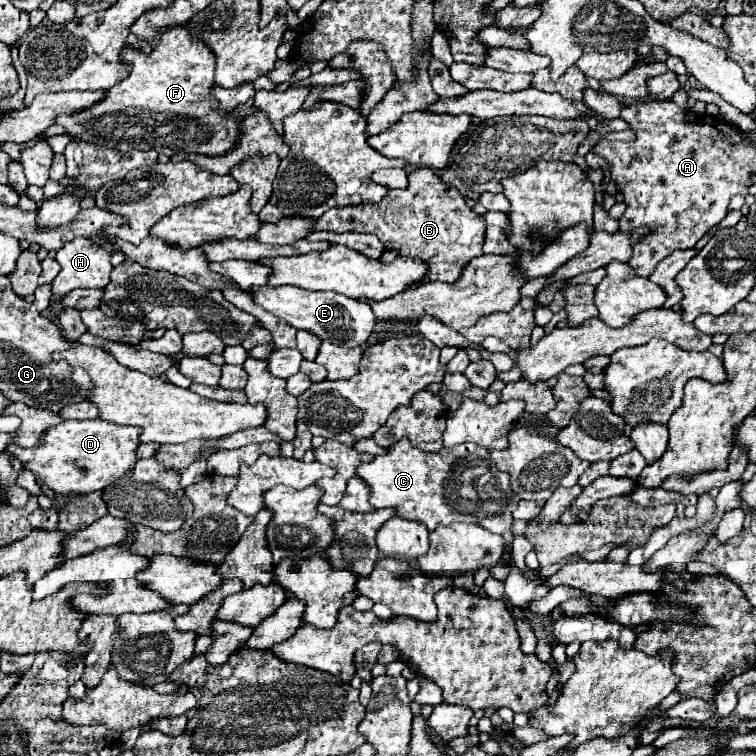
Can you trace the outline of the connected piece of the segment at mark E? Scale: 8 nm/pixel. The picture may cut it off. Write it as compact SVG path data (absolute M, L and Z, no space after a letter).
M284 284L284 286L252 286L250 288L250 296L254 300L254 304L262 306L266 312L274 314L280 320L290 322L290 326L298 328L298 330L308 330L312 334L316 334L320 340L328 340L332 344L340 344L340 346L360 346L368 340L372 328L374 328L374 312L368 304L360 302L360 300L352 300L344 294L336 294L336 292L310 292L304 290L300 286L292 286L292 284Z

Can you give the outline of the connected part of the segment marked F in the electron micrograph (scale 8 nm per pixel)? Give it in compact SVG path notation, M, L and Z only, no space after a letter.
M186 28L164 30L150 54L124 46L120 62L130 64L126 78L104 92L104 98L72 114L60 114L54 124L62 126L72 142L100 144L120 154L132 148L156 150L158 154L174 156L178 152L198 152L220 156L238 140L238 118L224 114L210 94L214 86L214 56Z

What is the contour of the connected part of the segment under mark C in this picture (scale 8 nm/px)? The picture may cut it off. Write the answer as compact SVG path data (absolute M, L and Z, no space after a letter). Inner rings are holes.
M398 440L386 448L386 454L362 464L356 476L370 486L374 508L392 508L400 518L422 522L430 532L438 524L474 522L490 532L504 534L512 530L512 512L520 500L508 484L508 474L492 464L486 448L472 442L430 454L414 448L410 440ZM444 486L450 488L450 496L444 496Z

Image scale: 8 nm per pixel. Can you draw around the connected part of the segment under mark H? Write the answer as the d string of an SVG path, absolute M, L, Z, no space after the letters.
M88 238L66 242L58 250L56 262L60 264L60 274L52 282L56 298L76 288L104 288L110 282L110 252L94 246Z

